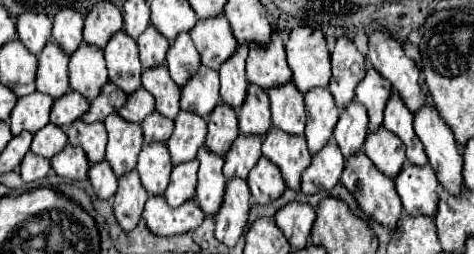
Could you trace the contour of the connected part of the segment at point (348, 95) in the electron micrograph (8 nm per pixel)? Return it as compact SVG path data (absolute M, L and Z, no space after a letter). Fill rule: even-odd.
M339 36L335 42L335 50L331 52L331 70L333 76L329 80L329 92L333 94L337 106L345 108L345 104L355 98L355 86L367 72L363 54L347 36Z

